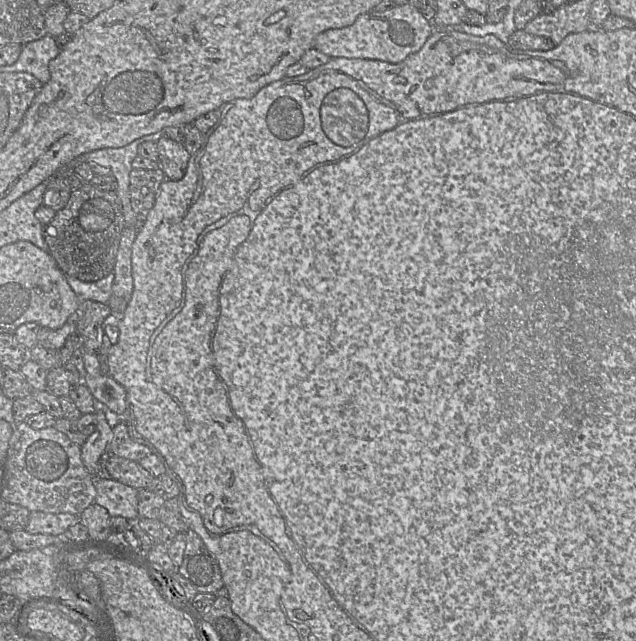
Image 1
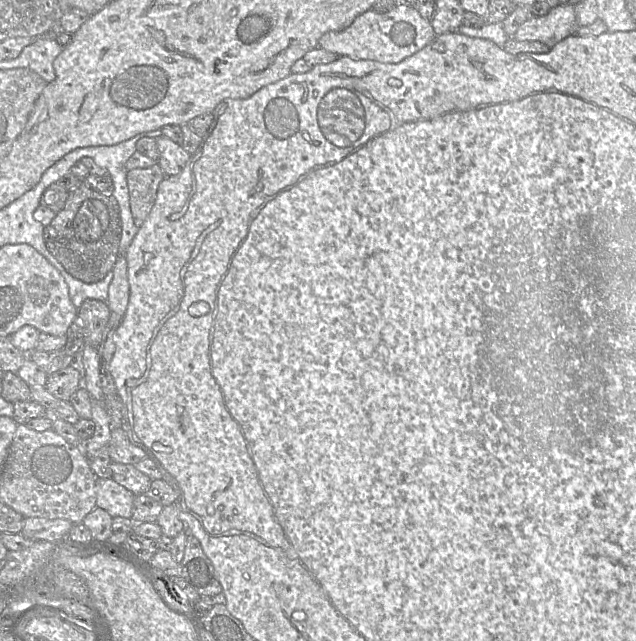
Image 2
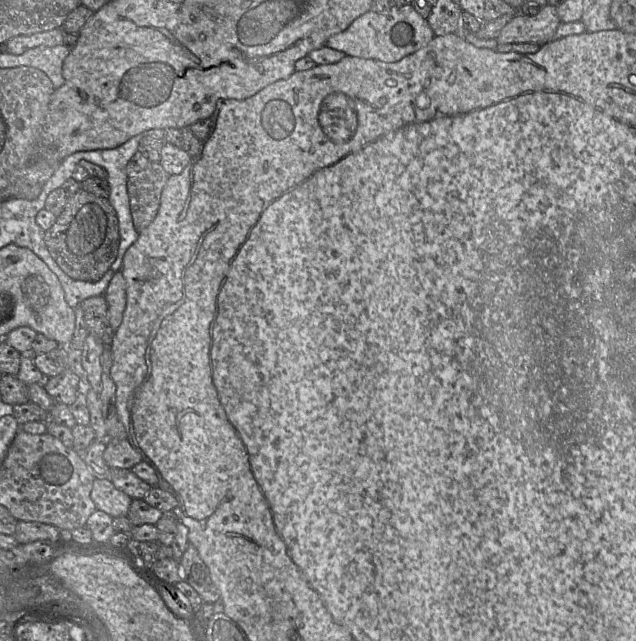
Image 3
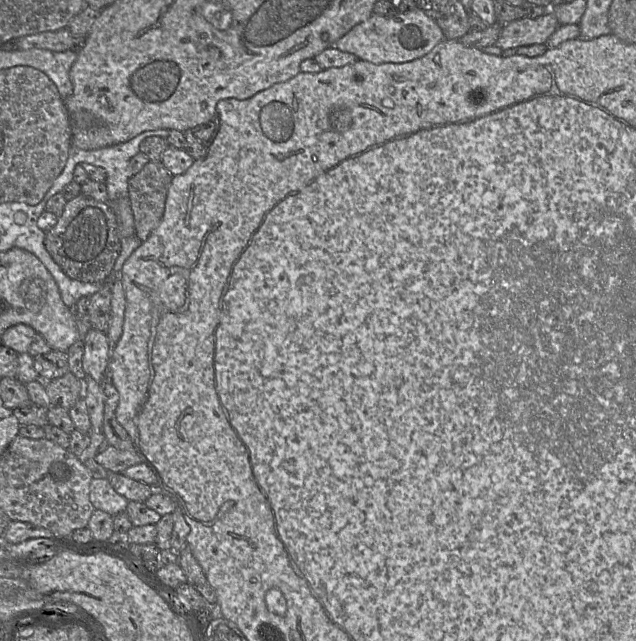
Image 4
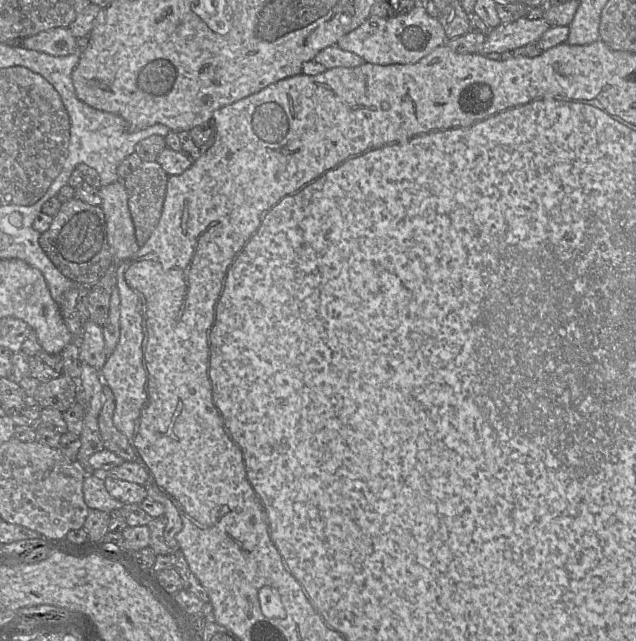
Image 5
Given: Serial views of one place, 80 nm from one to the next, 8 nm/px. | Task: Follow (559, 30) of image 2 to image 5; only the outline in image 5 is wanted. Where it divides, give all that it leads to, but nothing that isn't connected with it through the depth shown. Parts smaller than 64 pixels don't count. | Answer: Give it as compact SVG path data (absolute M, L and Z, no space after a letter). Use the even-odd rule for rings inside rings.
M520 18L508 24L500 24L490 29L486 34L486 40L480 52L483 55L497 52L504 53L537 43L550 25L544 18L527 19Z

